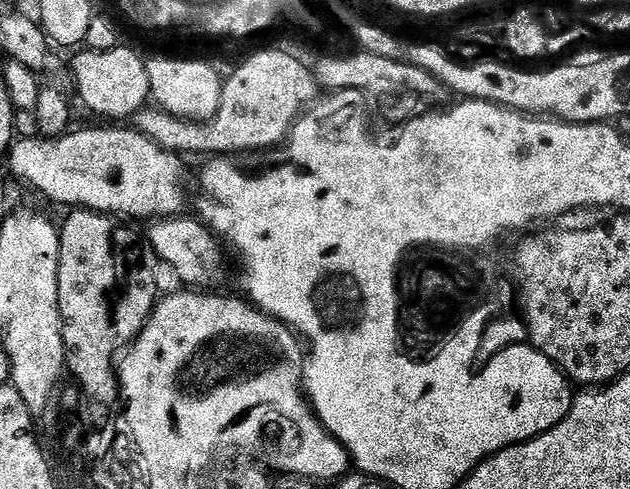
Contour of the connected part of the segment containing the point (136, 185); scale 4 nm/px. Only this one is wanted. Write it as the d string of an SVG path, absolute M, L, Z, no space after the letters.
M108 126L112 128L84 128L81 132L77 130L69 131L67 134L56 138L20 138L12 145L11 153L6 161L7 167L12 167L12 172L24 184L29 184L32 188L37 188L42 195L53 200L56 204L72 204L68 206L79 206L88 208L91 212L106 212L114 216L123 216L133 222L155 222L161 218L171 218L181 215L188 204L188 192L184 189L184 164L179 155L171 152L170 149L162 147L158 142L154 142L148 136L143 136L135 127L129 126Z

